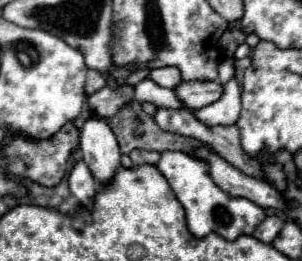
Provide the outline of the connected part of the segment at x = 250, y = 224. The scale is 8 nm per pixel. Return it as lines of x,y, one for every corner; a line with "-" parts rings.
164,151
160,157
160,163
156,167
168,179
178,201
186,209
188,229
194,237
206,237
208,233
218,233
220,237
234,241
240,235
252,235
254,229
266,219
266,211
262,207
258,207
256,203
252,203
250,199
230,197
222,189
218,189
218,185
214,185
214,181
208,177
206,163
194,159
188,153

